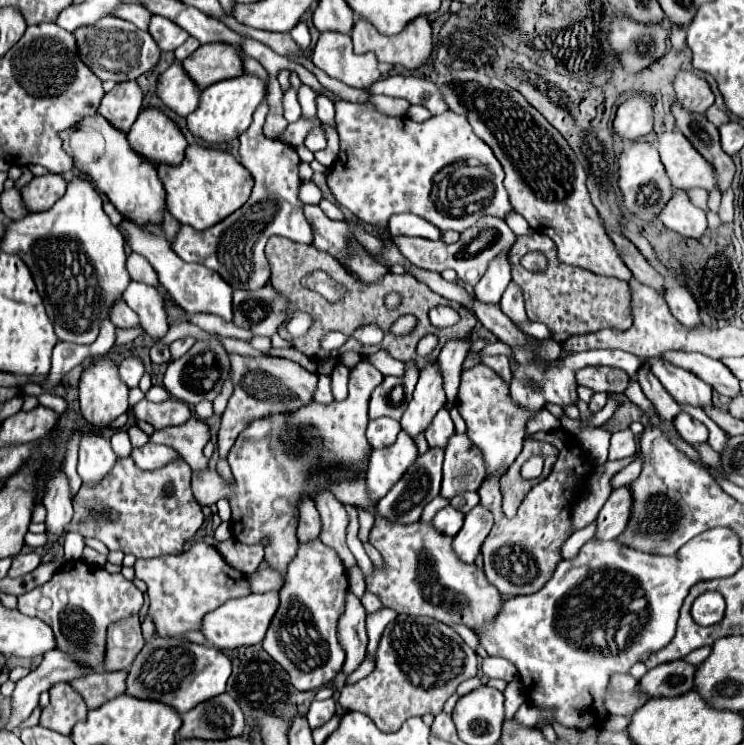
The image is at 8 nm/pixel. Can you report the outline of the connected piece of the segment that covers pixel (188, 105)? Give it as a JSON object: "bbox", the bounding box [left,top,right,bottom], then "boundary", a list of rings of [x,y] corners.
{"bbox":[158,60,200,116],"boundary":[[[174,60],[172,66],[158,78],[158,96],[178,116],[188,116],[198,106],[200,88],[192,78],[188,78],[182,64]]]}

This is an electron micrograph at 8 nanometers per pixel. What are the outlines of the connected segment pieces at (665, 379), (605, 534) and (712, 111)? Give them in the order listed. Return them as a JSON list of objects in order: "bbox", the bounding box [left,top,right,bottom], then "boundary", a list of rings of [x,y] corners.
[{"bbox":[642,358,712,406],"boundary":[[[660,358],[642,360],[650,366],[652,374],[662,382],[662,386],[674,396],[678,404],[706,406],[712,402],[712,386],[704,384],[698,376],[692,376],[686,368],[676,368]]]},{"bbox":[594,486,632,540],"boundary":[[[626,486],[612,490],[610,500],[602,506],[598,514],[594,540],[614,540],[618,534],[622,534],[630,518],[630,506],[632,506],[632,496]]]},{"bbox":[706,104,728,126],"boundary":[[[714,104],[708,108],[708,112],[706,112],[706,118],[714,124],[714,126],[722,126],[722,124],[726,124],[728,122],[728,116],[726,116],[726,112],[722,112],[720,108],[716,108]]]}]

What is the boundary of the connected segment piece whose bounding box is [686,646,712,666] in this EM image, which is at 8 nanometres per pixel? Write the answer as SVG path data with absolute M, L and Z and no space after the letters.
M702 646L700 650L694 650L694 652L690 652L688 656L686 656L686 662L690 662L690 664L694 664L694 666L698 666L698 664L702 664L706 658L708 658L708 654L710 654L710 646Z

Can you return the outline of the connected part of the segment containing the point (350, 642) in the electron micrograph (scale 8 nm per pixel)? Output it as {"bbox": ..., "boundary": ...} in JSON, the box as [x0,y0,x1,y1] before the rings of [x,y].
{"bbox":[338,592,368,674],"boundary":[[[348,592],[346,596],[346,610],[338,624],[338,640],[346,652],[344,674],[352,674],[364,662],[368,646],[366,612],[360,600],[352,592]]]}

